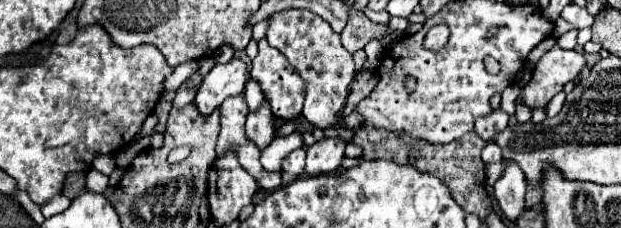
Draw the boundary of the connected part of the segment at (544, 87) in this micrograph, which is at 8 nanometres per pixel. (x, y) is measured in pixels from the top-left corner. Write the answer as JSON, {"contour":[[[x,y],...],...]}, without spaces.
{"contour":[[[549,49],[535,65],[531,83],[523,89],[525,105],[533,107],[547,107],[551,97],[563,89],[567,81],[573,81],[585,65],[583,53],[575,49]]]}

